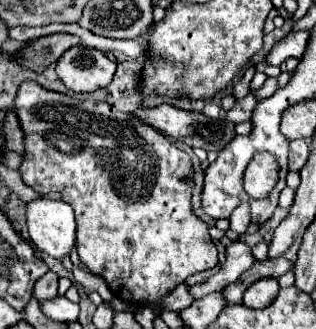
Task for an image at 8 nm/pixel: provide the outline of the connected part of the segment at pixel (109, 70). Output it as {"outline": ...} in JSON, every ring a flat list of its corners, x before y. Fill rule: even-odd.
{"outline":[[73,46,63,52,55,72,69,90,95,92,113,80,115,62,97,48]]}

